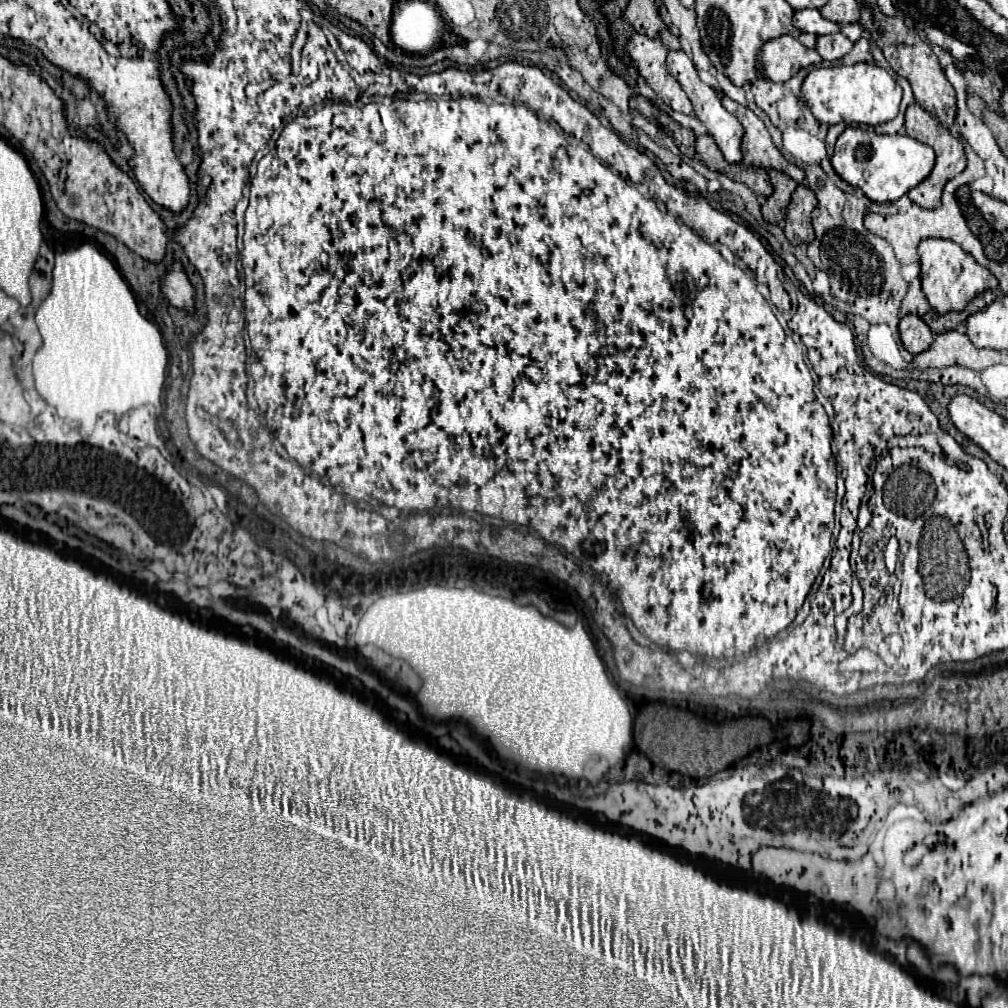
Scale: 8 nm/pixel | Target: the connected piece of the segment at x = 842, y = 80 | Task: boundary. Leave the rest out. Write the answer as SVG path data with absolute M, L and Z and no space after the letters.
M857 62L853 66L819 66L805 76L801 92L805 106L819 122L825 124L885 124L897 116L901 104L901 86L895 78L885 68L865 62Z

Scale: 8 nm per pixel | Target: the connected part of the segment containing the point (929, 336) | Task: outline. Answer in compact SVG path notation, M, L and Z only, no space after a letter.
M911 314L901 318L899 334L905 350L911 354L925 352L933 342L933 332L927 328L927 324L919 316L911 316Z

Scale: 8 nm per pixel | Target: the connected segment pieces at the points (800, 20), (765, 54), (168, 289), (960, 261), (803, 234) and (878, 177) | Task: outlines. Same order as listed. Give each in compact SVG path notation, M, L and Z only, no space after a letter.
M805 8L805 10L795 10L793 12L793 28L795 32L811 32L811 34L831 34L831 32L839 32L841 26L831 22L831 20L825 20L819 10L815 8Z
M783 34L767 40L761 46L755 64L759 78L769 82L783 82L789 80L799 68L807 68L819 62L821 56L813 48L803 46L791 34Z
M173 262L171 272L165 276L165 280L163 280L163 294L165 294L165 298L167 298L173 306L185 308L185 310L189 310L189 312L193 310L195 290L193 290L189 278L183 274L179 262Z
M921 240L917 246L919 264L921 264L921 290L935 312L951 312L963 308L975 292L997 290L997 280L987 272L987 268L975 264L959 244L951 244L951 240Z
M799 184L797 190L791 196L791 202L787 206L787 216L785 216L785 236L793 246L799 244L809 244L815 234L811 232L811 212L815 208L815 194Z
M847 128L835 142L835 152L831 156L835 172L853 188L861 188L873 202L897 202L915 184L929 176L935 164L933 148L923 142L909 138L907 134L875 134L875 130Z

